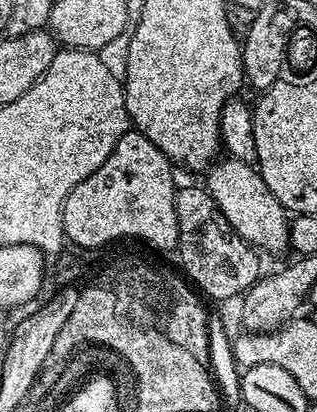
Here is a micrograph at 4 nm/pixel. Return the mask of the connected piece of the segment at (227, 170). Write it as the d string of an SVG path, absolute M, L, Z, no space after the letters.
M221 157L221 158L218 158L216 162L214 162L212 166L208 168L207 174L204 176L204 178L205 177L206 179L203 180L203 183L204 183L204 186L207 188L209 195L215 201L215 205L217 206L217 208L223 213L223 217L227 217L227 221L235 229L235 233L239 233L239 237L243 237L245 240L248 241L248 243L251 244L252 247L256 247L258 252L261 252L261 253L266 253L265 251L270 251L271 254L277 255L280 253L280 251L288 252L290 250L290 246L289 246L290 216L287 214L285 206L283 206L283 204L281 204L280 201L278 201L278 199L275 197L275 193L271 193L271 189L267 189L267 185L263 181L261 172L257 170L254 164L244 163L243 161L239 161L238 159Z

